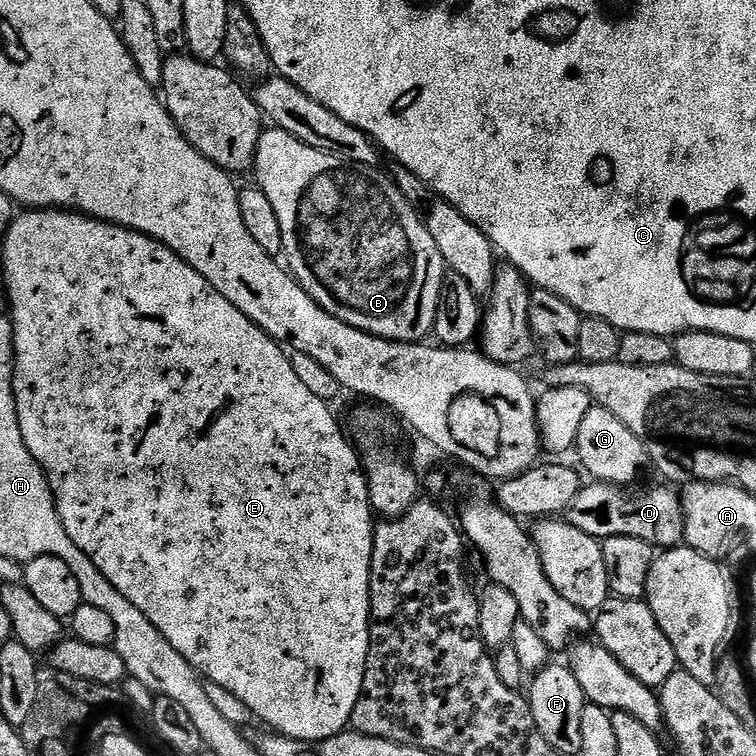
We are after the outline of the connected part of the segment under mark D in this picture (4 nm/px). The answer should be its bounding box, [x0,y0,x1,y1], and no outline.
[566,482,684,550]

